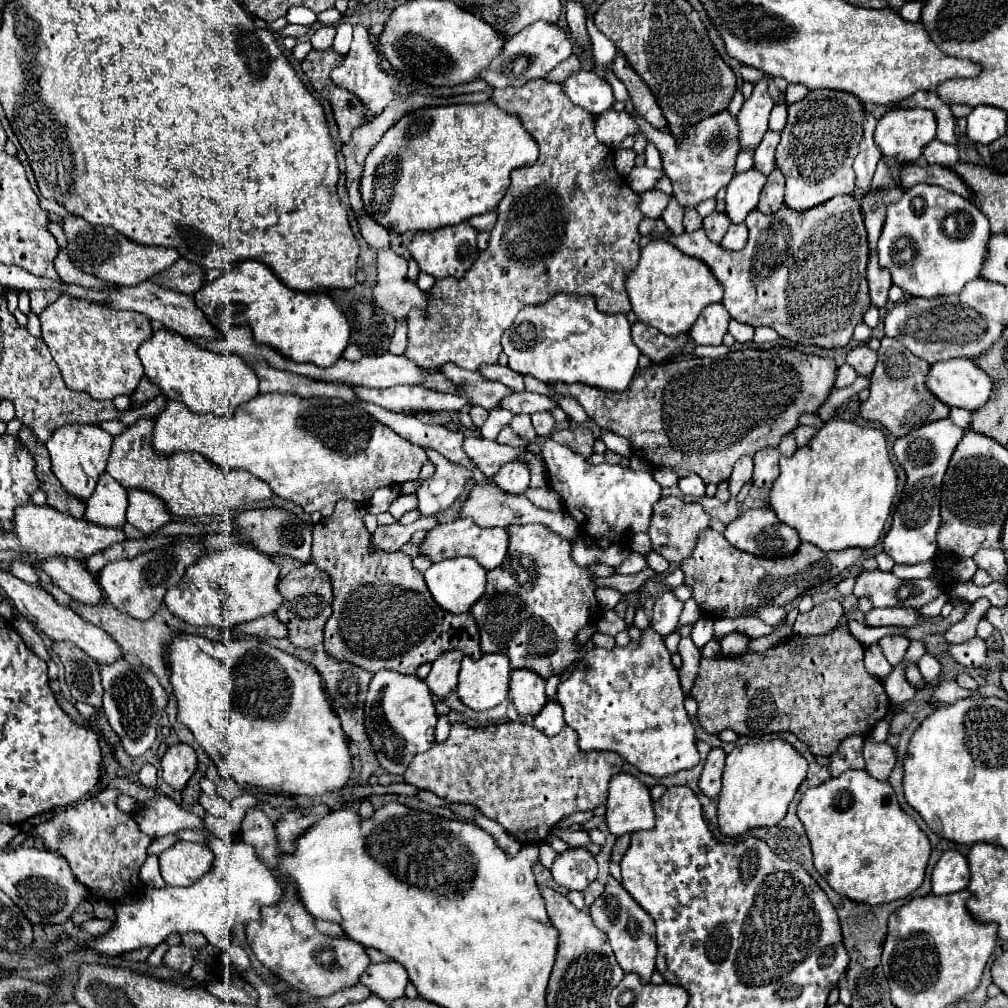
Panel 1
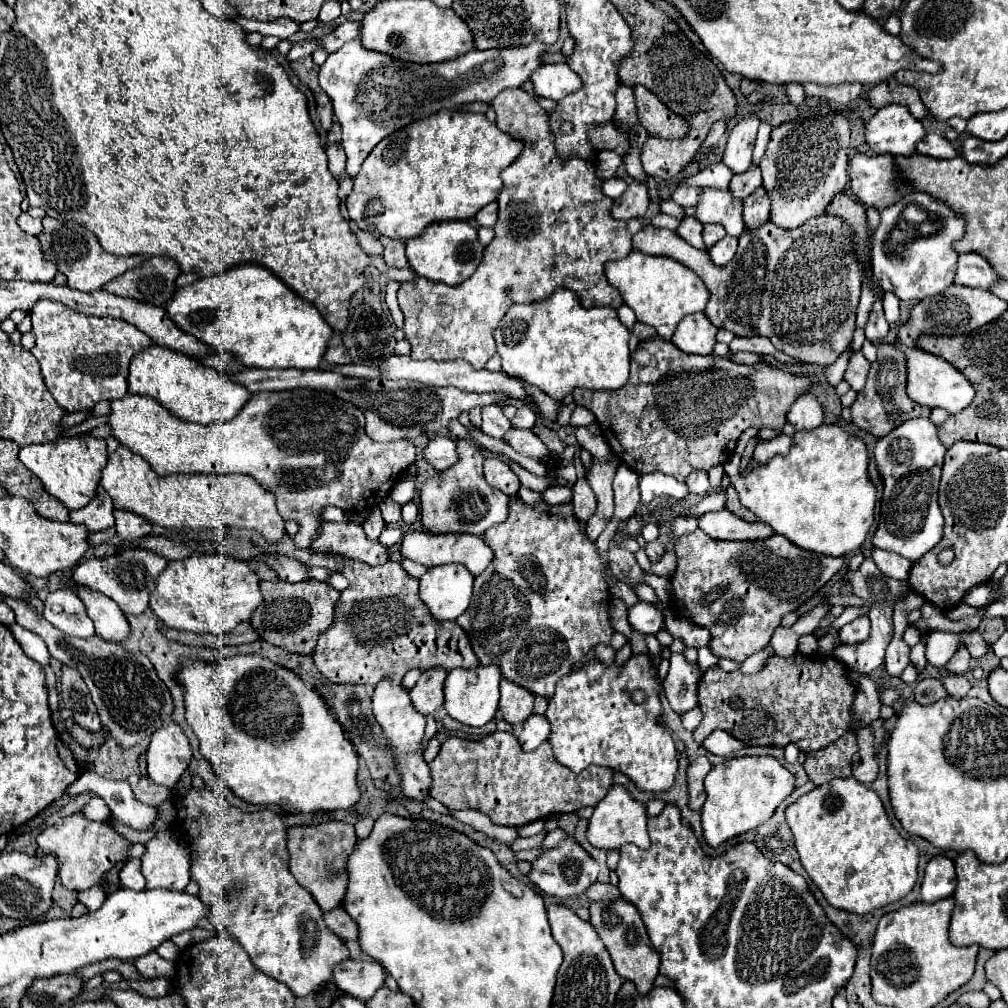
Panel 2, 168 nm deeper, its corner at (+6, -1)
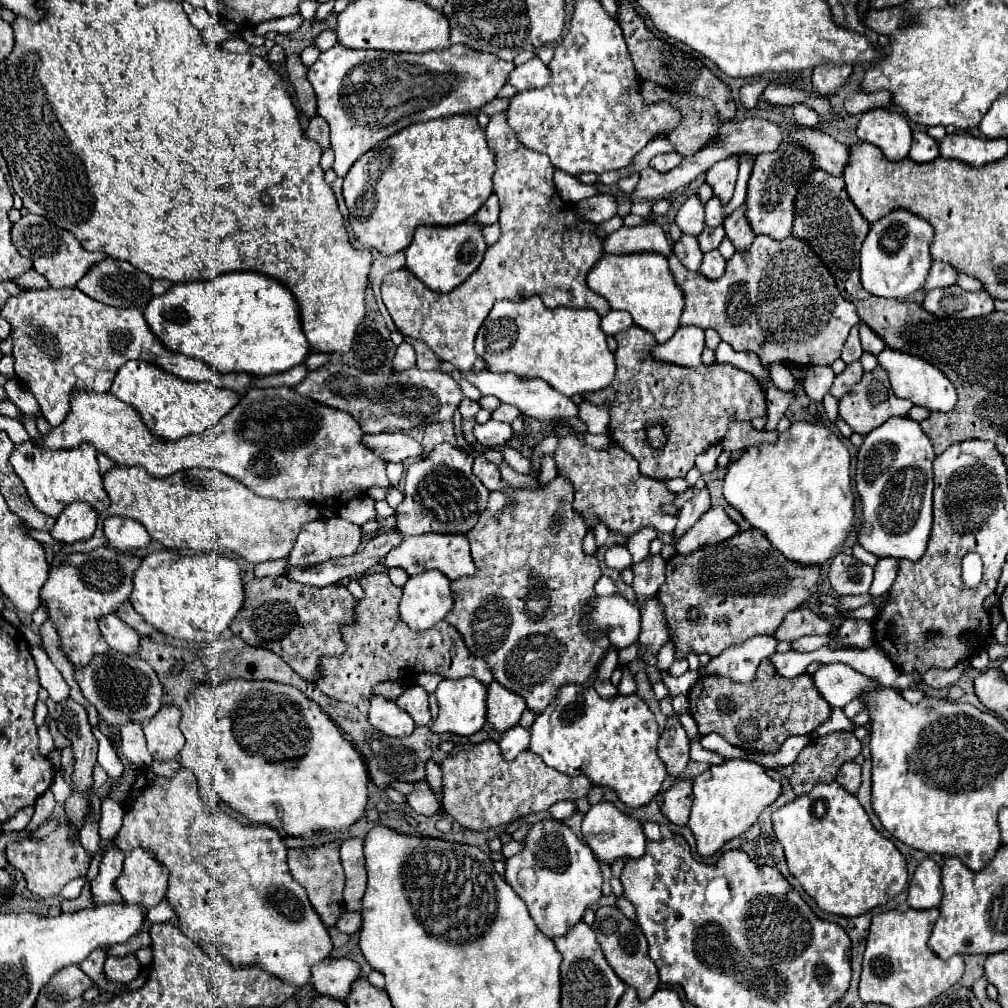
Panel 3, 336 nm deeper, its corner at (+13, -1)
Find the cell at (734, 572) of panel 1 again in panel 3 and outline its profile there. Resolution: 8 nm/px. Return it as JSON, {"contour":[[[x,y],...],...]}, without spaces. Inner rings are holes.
{"contour":[[[758,530],[738,532],[736,536],[720,542],[718,546],[708,546],[688,556],[674,554],[666,562],[666,580],[658,590],[658,600],[664,606],[666,624],[670,630],[670,640],[674,644],[674,658],[686,658],[686,652],[718,656],[722,650],[756,634],[774,634],[784,620],[786,612],[796,610],[814,592],[820,578],[820,566],[798,566],[786,560]]]}

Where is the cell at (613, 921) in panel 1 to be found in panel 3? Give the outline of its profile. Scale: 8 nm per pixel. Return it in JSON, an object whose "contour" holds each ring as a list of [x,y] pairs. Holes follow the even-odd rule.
{"contour":[[[614,906],[598,908],[592,928],[594,928],[594,934],[596,934],[602,950],[604,950],[608,964],[614,968],[618,978],[622,978],[624,984],[636,988],[640,1000],[648,1000],[658,990],[660,978],[658,978],[658,968],[648,954],[648,942],[646,942],[644,932],[632,920],[622,916],[622,912]]]}

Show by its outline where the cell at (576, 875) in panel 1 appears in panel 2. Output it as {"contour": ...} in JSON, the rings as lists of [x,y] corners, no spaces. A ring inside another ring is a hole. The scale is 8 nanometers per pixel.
{"contour":[[[567,838],[561,846],[543,852],[533,862],[533,870],[529,872],[529,878],[547,894],[553,894],[559,898],[571,898],[571,896],[583,894],[585,888],[597,880],[597,874],[599,874],[597,862],[579,846],[575,838]]]}

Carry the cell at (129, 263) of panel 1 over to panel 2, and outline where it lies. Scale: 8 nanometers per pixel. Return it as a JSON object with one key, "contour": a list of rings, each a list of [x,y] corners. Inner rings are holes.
{"contour":[[[43,218],[43,232],[39,234],[45,258],[53,262],[59,272],[63,272],[69,280],[69,288],[77,288],[81,292],[101,290],[109,280],[119,278],[123,272],[141,266],[149,256],[113,256],[105,252],[93,232],[77,222],[61,222],[55,218]]]}

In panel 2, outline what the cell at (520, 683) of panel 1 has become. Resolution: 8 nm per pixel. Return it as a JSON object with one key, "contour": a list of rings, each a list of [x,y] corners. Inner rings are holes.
{"contour":[[[505,678],[501,680],[499,710],[511,726],[523,724],[523,720],[527,720],[533,714],[533,700],[535,700],[533,692],[517,686],[511,680],[505,680]]]}

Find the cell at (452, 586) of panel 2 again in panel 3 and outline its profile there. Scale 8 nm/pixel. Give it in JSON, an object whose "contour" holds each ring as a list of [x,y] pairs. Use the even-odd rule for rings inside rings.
{"contour":[[[426,570],[412,576],[402,590],[398,614],[400,620],[412,630],[432,628],[450,612],[450,582],[446,582],[442,572]]]}

